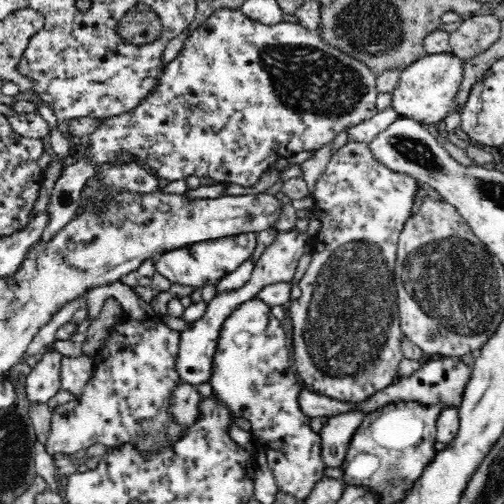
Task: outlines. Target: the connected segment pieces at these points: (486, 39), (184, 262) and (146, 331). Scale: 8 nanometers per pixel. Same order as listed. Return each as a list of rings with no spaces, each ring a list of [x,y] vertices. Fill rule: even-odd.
[[[492,15],[464,17],[448,36],[451,52],[462,59],[474,58],[488,50],[501,35],[500,22]]]
[[[256,233],[224,236],[215,240],[196,242],[187,247],[166,252],[155,264],[155,270],[162,274],[174,287],[203,288],[215,286],[225,276],[235,272],[242,264],[247,262],[257,245]]]
[[[159,311],[144,321],[132,321],[122,312],[110,338],[94,357],[93,375],[82,394],[52,410],[50,432],[44,442],[46,453],[63,457],[98,442],[111,449],[136,440],[133,444],[141,452],[152,454],[156,446],[180,440],[186,427],[178,425],[166,411],[166,398],[182,382],[174,369],[179,334],[161,321]]]

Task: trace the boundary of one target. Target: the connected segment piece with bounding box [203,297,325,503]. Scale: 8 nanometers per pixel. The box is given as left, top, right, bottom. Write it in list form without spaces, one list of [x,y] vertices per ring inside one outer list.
[[[251,298],[232,311],[232,314],[222,322],[218,347],[212,356],[212,372],[208,382],[203,385],[206,393],[216,401],[224,402],[234,418],[245,418],[250,422],[251,436],[254,446],[263,448],[267,456],[270,471],[276,479],[278,490],[296,497],[302,502],[314,489],[314,486],[325,478],[324,461],[320,457],[320,435],[314,433],[310,427],[310,417],[304,415],[298,407],[298,394],[303,389],[298,384],[295,369],[290,367],[286,333],[278,321],[270,313],[270,305],[258,299]]]

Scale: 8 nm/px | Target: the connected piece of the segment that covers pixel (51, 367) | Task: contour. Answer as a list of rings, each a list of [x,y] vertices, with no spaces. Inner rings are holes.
[[[54,342],[48,345],[40,361],[31,368],[25,380],[25,391],[31,402],[48,402],[61,388],[61,366],[63,354],[54,349]]]

